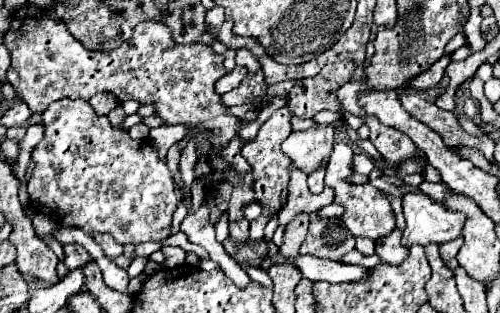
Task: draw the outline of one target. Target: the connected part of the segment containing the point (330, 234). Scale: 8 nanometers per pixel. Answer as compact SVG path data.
M341 217L337 219L313 219L309 233L301 245L301 255L335 255L341 261L343 255L355 249L355 237L345 227Z

